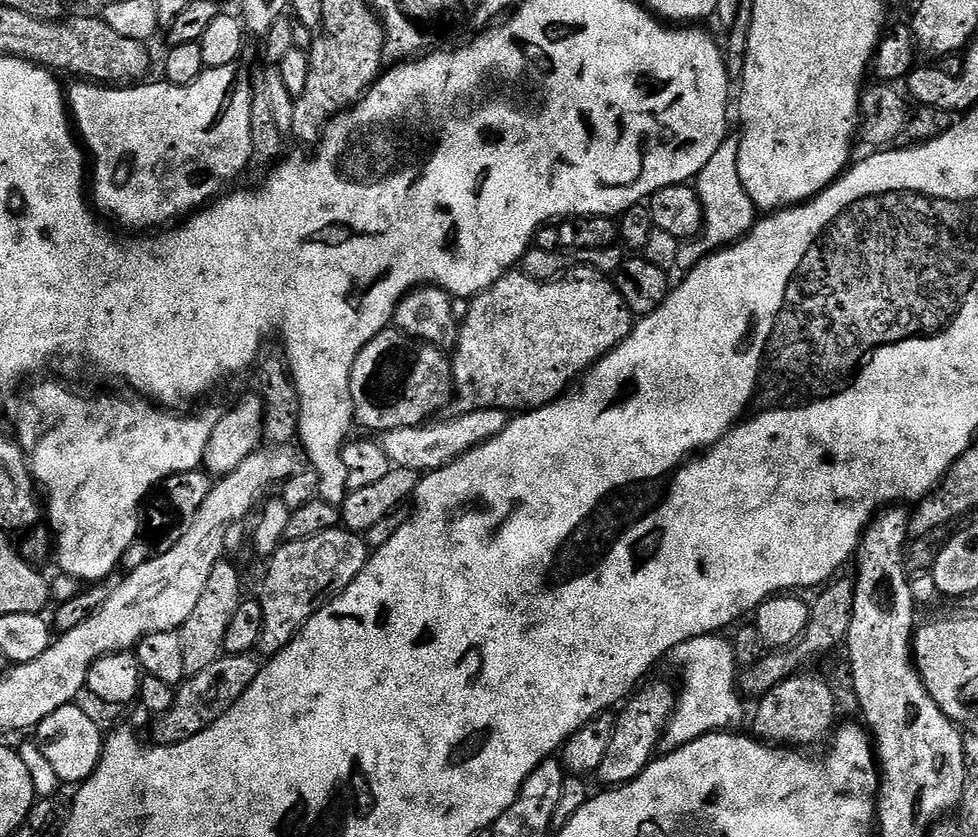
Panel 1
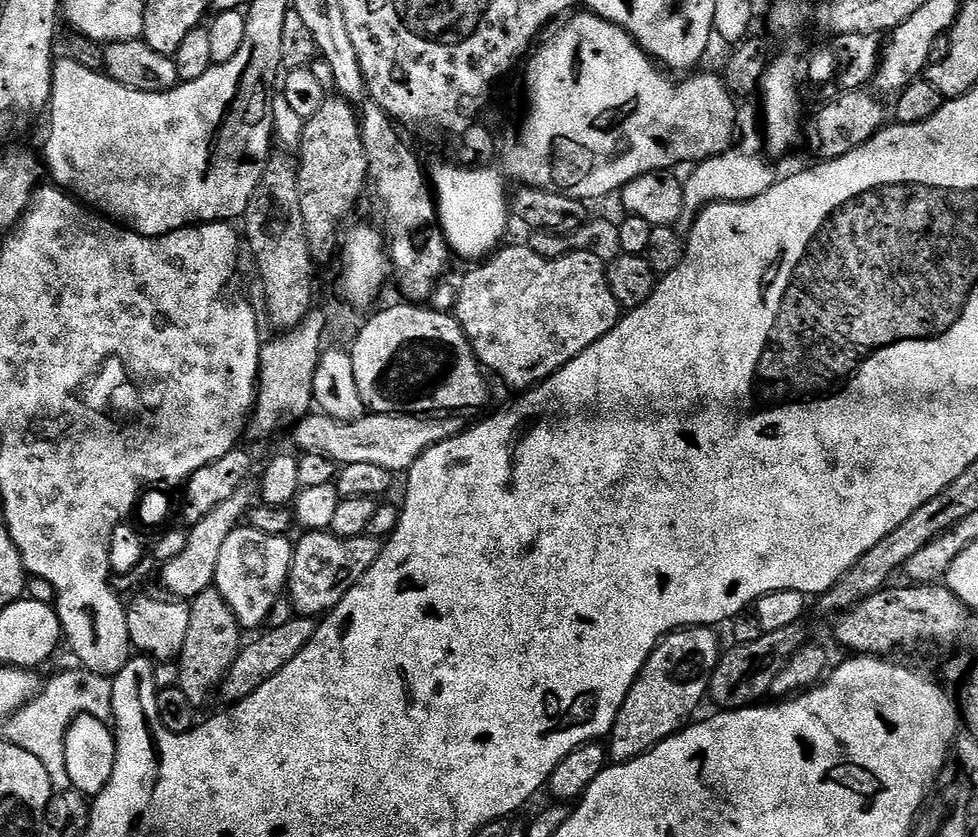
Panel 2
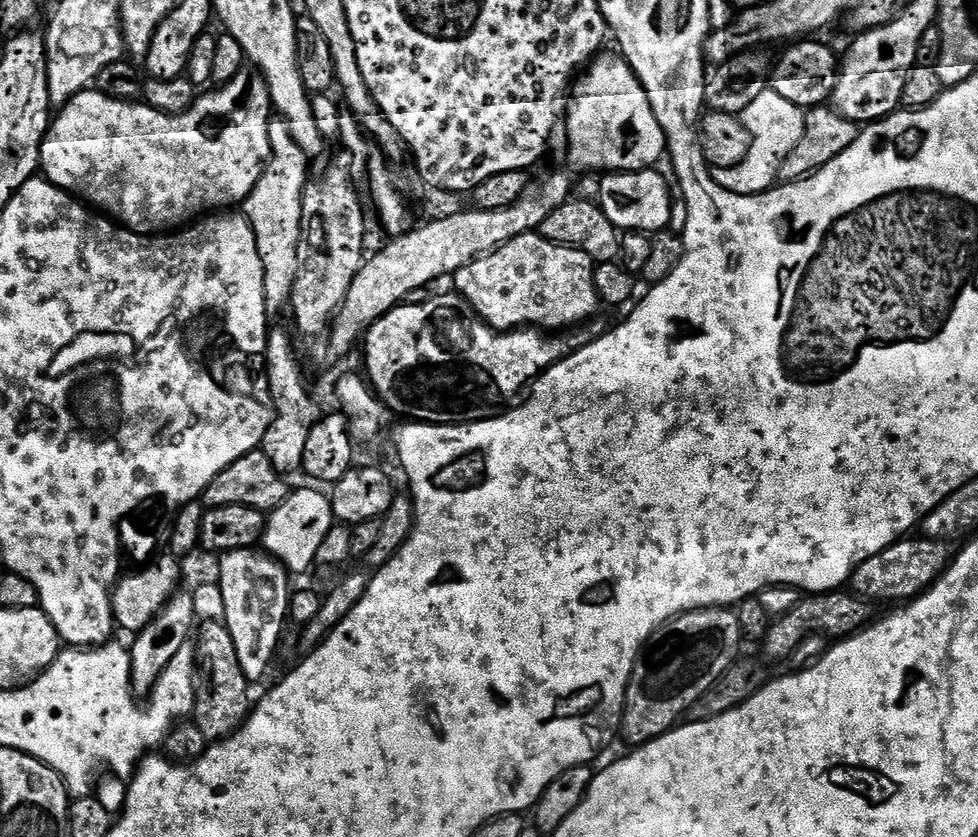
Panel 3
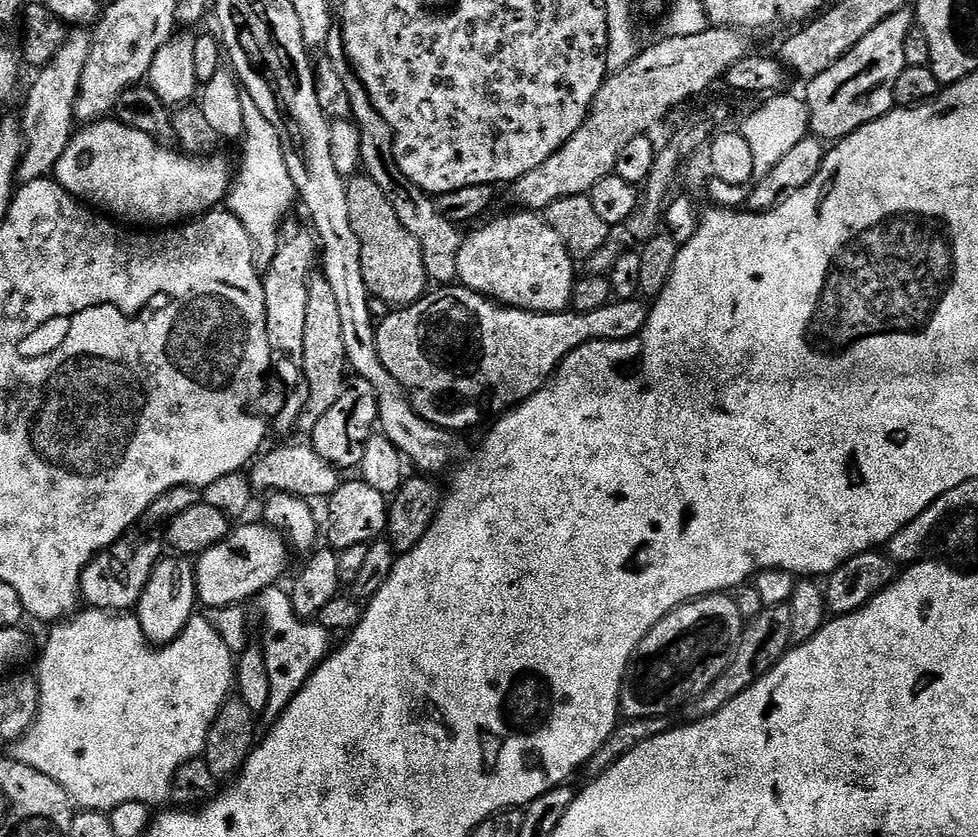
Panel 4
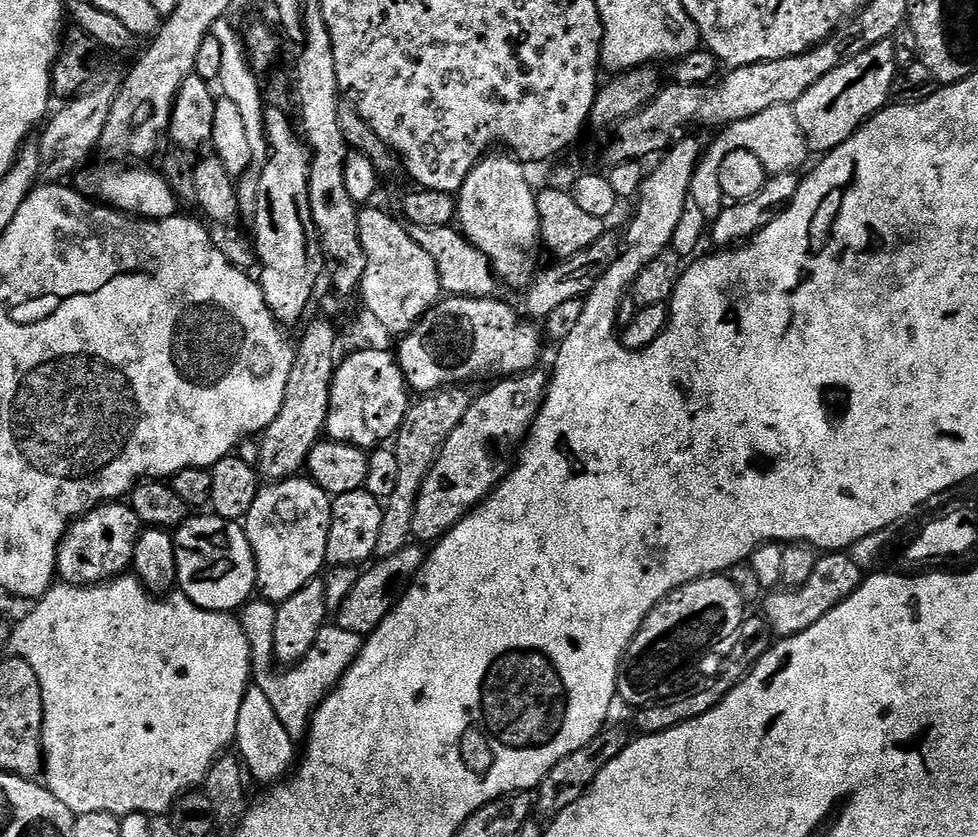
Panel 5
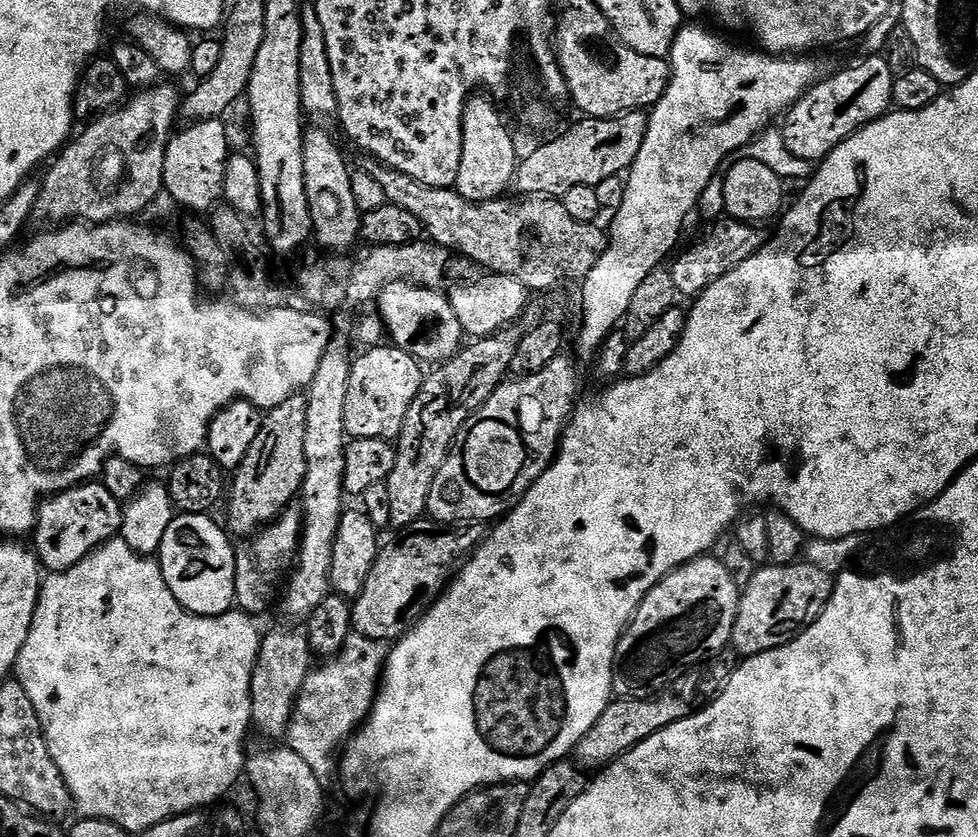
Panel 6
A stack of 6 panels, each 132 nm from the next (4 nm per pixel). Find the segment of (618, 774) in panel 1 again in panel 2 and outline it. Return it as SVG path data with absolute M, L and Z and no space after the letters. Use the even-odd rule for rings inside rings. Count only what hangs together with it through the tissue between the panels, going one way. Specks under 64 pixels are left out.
M708 626L677 628L675 632L665 636L659 646L650 653L643 670L626 694L626 702L622 702L622 710L618 710L618 718L607 737L606 752L613 761L623 762L636 756L645 756L651 748L679 732L682 726L687 725L695 717L692 715L695 714L696 707L709 695L712 674L716 671L722 655L720 640L712 632L715 631Z

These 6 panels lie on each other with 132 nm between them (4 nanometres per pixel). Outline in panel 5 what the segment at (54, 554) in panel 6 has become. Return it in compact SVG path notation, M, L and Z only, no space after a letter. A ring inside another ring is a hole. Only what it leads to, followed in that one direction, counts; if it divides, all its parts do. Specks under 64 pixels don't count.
M128 502L101 504L93 512L78 516L68 528L64 541L60 543L56 559L57 577L65 584L79 588L92 588L96 584L107 584L117 576L125 575L132 568L134 550L142 525Z

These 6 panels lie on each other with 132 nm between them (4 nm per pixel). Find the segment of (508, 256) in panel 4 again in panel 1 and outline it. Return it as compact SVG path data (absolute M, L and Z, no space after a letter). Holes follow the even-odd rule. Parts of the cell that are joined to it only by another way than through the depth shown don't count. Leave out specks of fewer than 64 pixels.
M577 268L571 274L561 276L559 280L546 281L526 278L523 272L510 270L499 282L488 287L485 292L479 292L477 296L471 297L469 304L472 305L468 308L468 317L465 320L463 317L462 323L459 325L460 336L456 340L456 347L450 356L455 396L454 408L457 413L486 410L487 408L503 408L505 410L541 408L544 404L549 404L551 400L557 400L564 395L592 365L597 364L609 350L617 348L632 333L634 327L634 315L627 308L615 283L605 273L595 272L592 268Z

